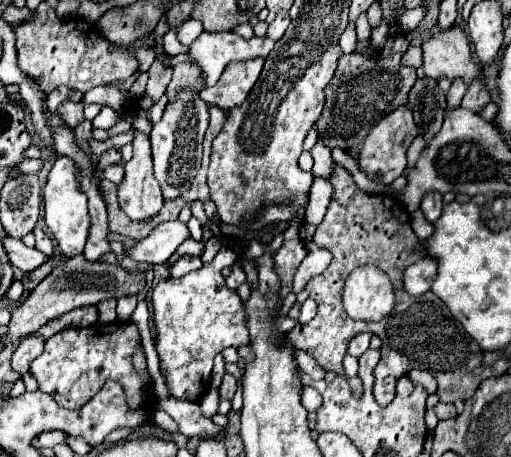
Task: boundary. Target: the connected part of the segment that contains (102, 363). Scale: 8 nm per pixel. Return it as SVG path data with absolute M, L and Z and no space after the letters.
M116 321L110 325L96 323L86 329L62 329L46 339L44 351L32 361L30 373L36 377L38 387L64 409L76 411L84 407L108 379L124 385L130 409L154 409L156 397L144 389L146 381L132 365L132 355L136 353L138 345L140 333L134 323Z

